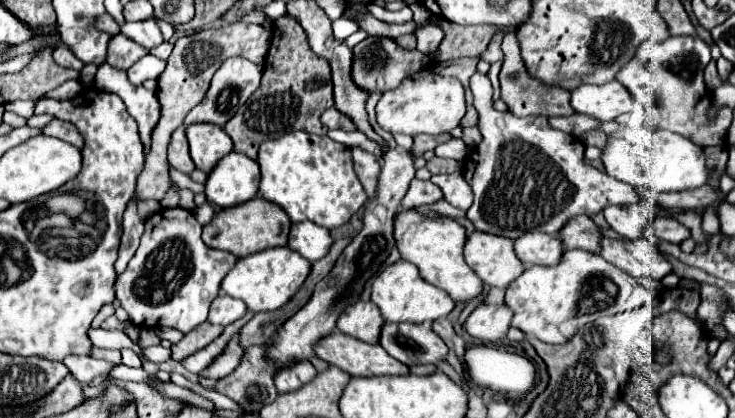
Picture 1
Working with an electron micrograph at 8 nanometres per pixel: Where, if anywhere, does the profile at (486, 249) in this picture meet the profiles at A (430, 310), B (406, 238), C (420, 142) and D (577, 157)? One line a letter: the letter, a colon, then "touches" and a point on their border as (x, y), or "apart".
A: apart
B: touches (467, 263)
C: apart
D: touches (494, 234)

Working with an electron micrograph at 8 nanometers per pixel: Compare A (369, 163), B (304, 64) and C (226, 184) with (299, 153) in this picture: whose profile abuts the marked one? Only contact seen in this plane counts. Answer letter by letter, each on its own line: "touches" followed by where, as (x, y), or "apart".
A: touches (356, 174)
B: touches (283, 134)
C: touches (260, 175)

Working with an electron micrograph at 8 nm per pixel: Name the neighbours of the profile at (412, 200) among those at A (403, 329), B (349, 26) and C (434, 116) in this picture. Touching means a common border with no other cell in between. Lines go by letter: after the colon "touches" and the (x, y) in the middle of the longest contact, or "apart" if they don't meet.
A: apart
B: apart
C: apart

